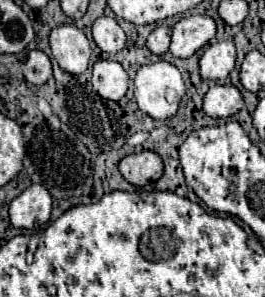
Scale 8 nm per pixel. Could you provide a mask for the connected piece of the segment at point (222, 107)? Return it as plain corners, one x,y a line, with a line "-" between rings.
215,85
203,97
203,111
215,119
227,119
243,107
243,97
233,85

